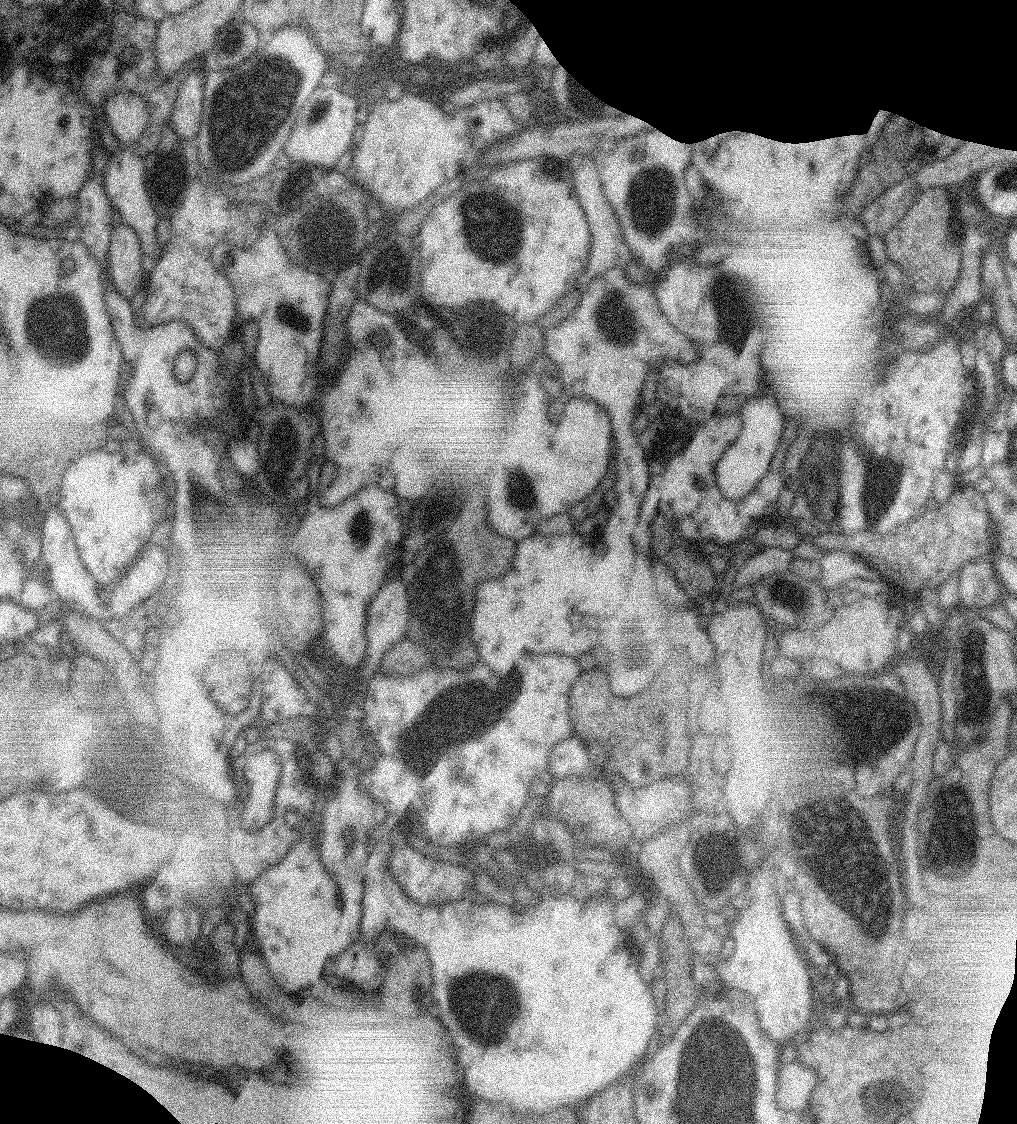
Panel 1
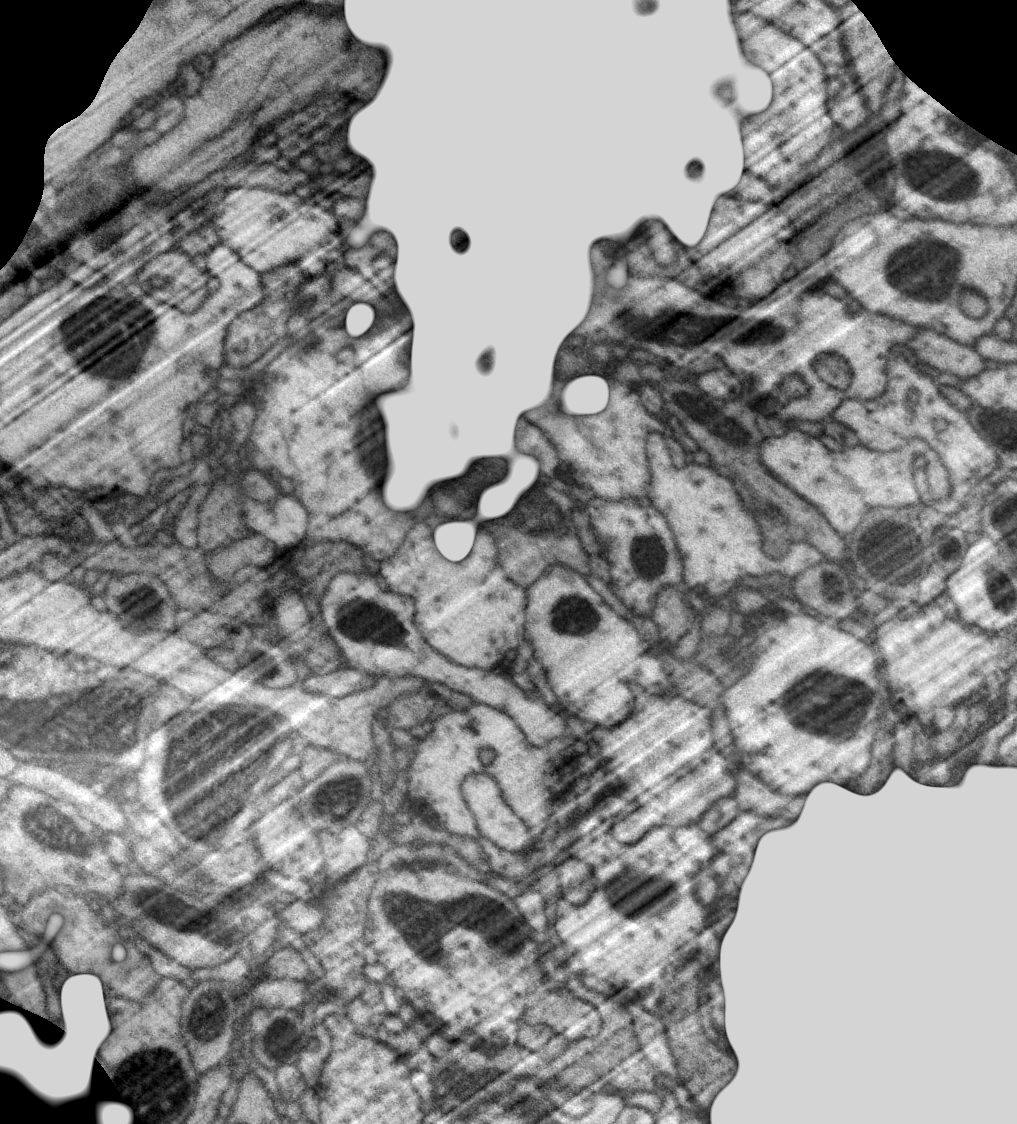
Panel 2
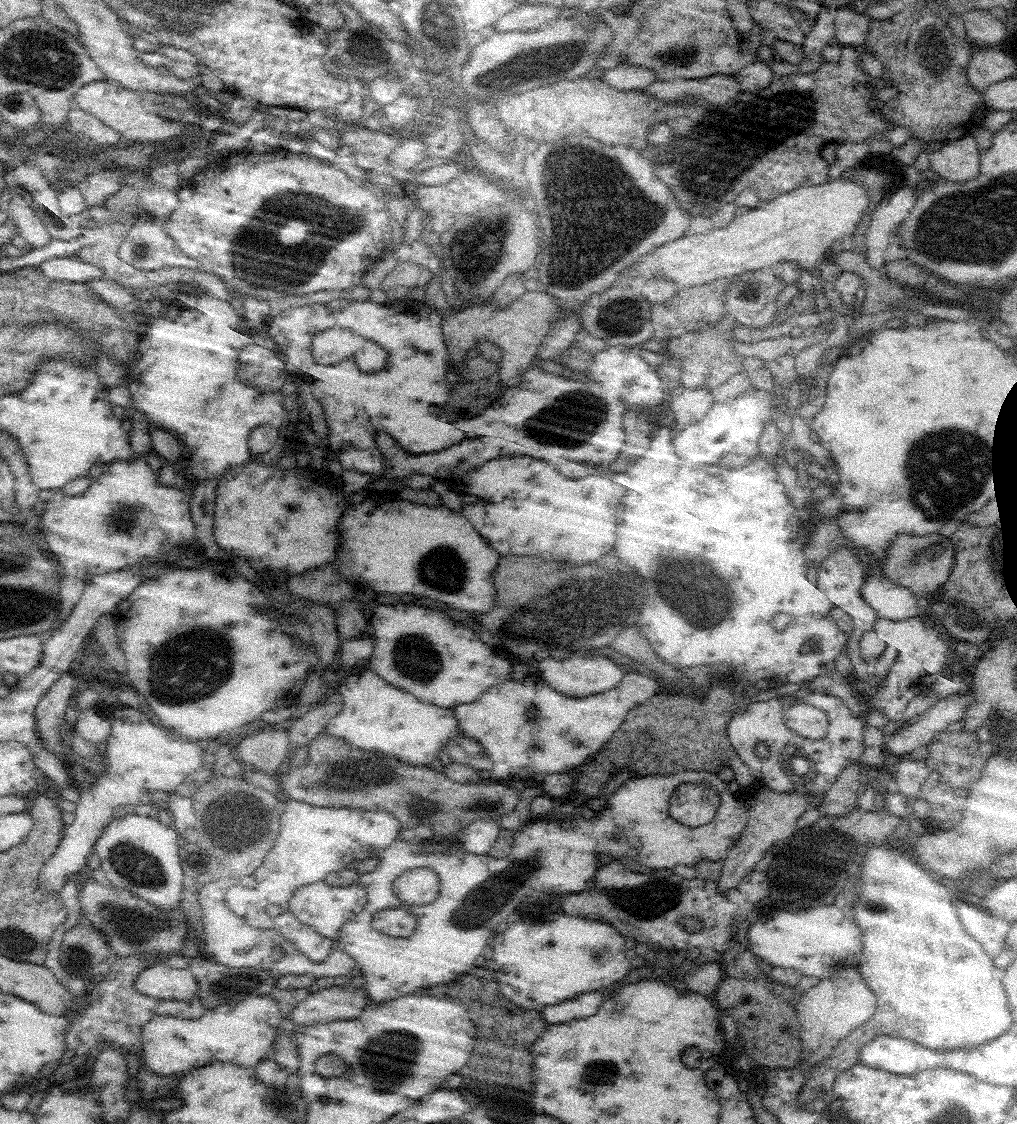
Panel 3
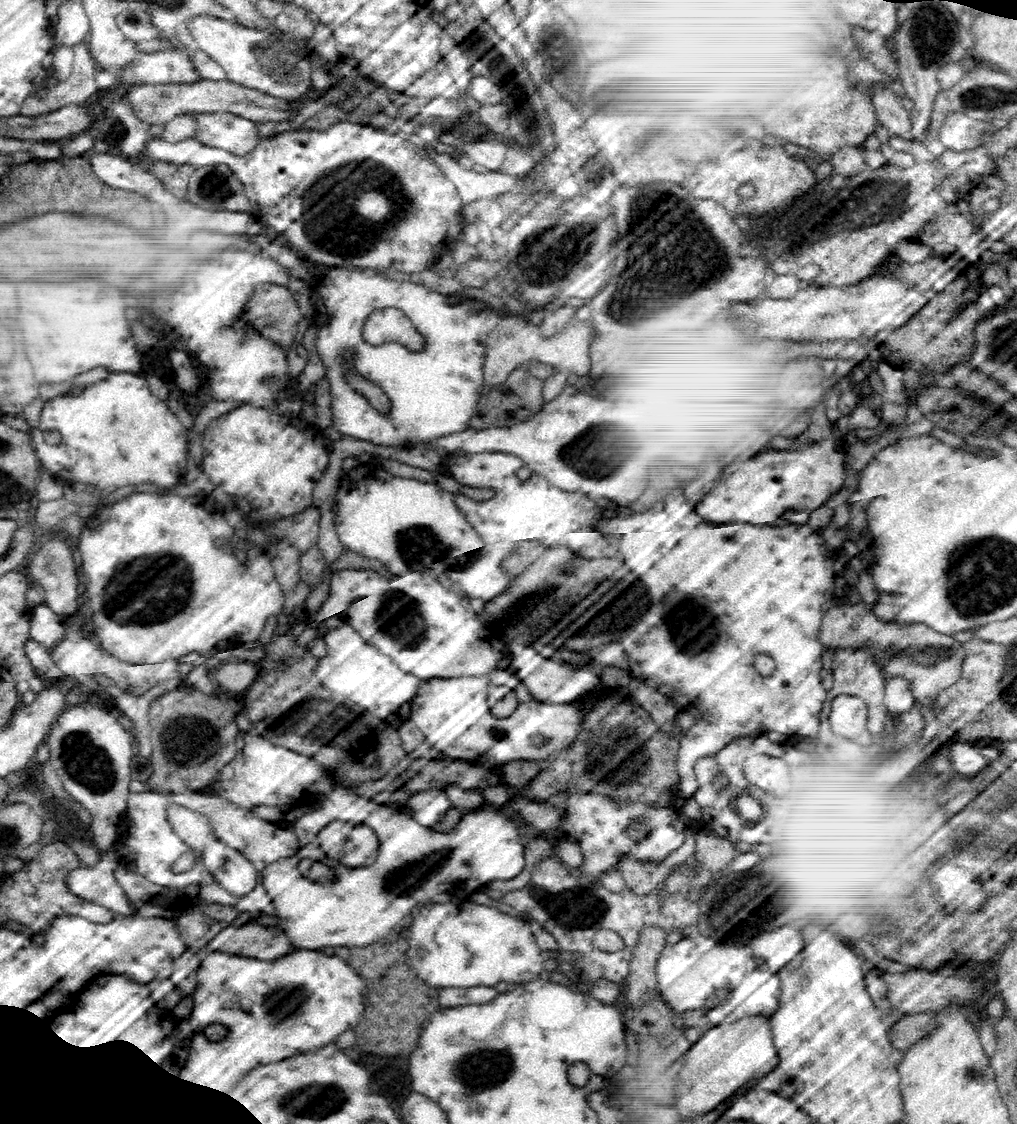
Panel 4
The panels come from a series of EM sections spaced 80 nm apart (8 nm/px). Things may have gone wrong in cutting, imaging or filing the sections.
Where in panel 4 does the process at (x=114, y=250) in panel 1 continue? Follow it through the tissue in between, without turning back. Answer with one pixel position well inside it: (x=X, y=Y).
(x=251, y=940)

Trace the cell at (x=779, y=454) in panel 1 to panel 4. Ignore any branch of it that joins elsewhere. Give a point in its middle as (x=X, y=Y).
(x=435, y=393)

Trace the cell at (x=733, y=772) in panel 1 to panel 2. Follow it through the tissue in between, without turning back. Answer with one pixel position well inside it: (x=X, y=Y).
(x=25, y=607)

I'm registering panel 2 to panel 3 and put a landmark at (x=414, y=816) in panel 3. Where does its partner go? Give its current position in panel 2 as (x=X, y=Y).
(x=750, y=442)

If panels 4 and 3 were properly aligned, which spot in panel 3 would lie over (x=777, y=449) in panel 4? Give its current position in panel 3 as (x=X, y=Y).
(x=746, y=378)

